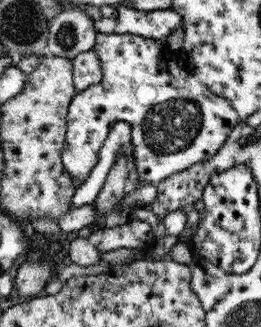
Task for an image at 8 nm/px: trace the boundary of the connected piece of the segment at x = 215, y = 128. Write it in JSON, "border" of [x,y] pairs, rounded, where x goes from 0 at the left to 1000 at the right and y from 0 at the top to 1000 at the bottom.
{"border":[[[372,101],[360,150],[383,174],[391,251],[303,281],[268,315],[249,450],[230,477],[291,572],[318,563],[349,517],[375,502],[375,465],[429,385],[452,370],[483,370],[502,385],[506,462],[487,486],[525,514],[529,550],[586,566],[605,566],[632,544],[739,502],[805,492],[858,446],[897,385],[923,376],[920,352],[881,321],[881,309],[805,281],[759,239],[713,229],[709,211],[674,202],[670,187],[636,171],[644,141],[628,122],[548,122],[517,104]]]}

